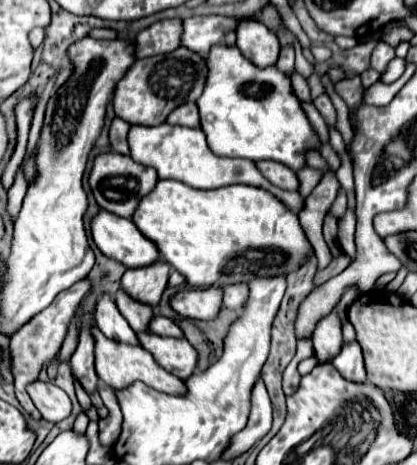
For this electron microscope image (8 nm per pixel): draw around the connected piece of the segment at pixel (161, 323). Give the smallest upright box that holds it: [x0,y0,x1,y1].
[149,316,183,338]

